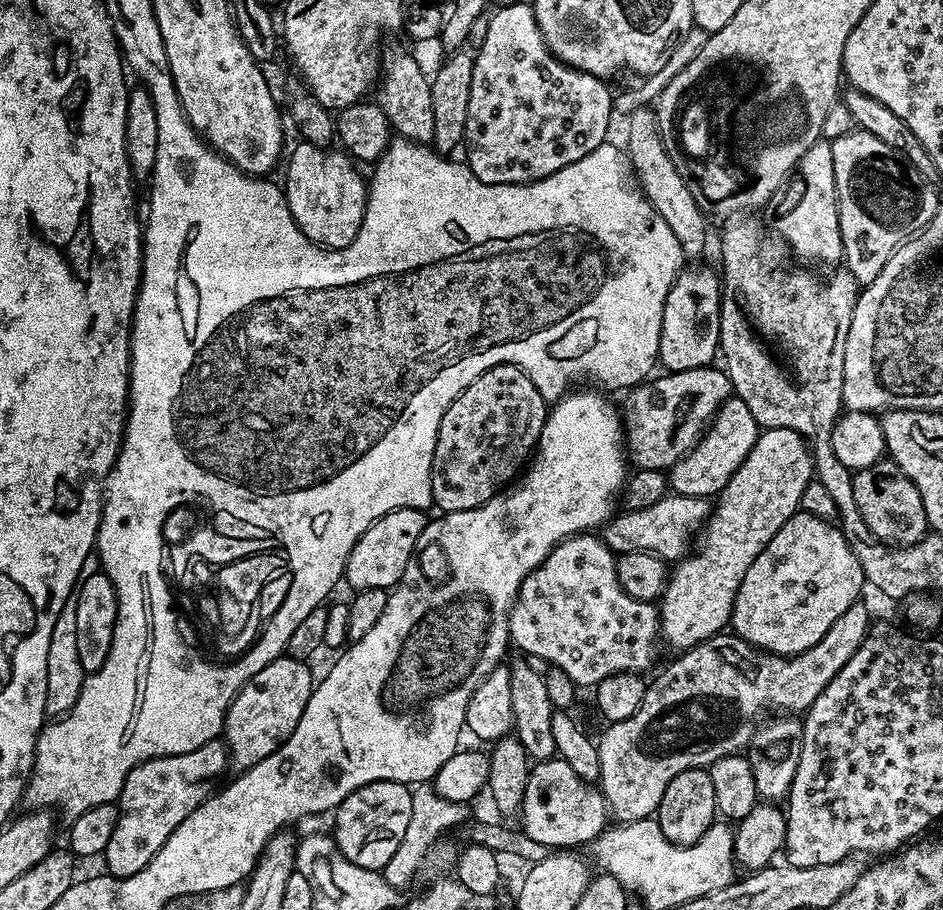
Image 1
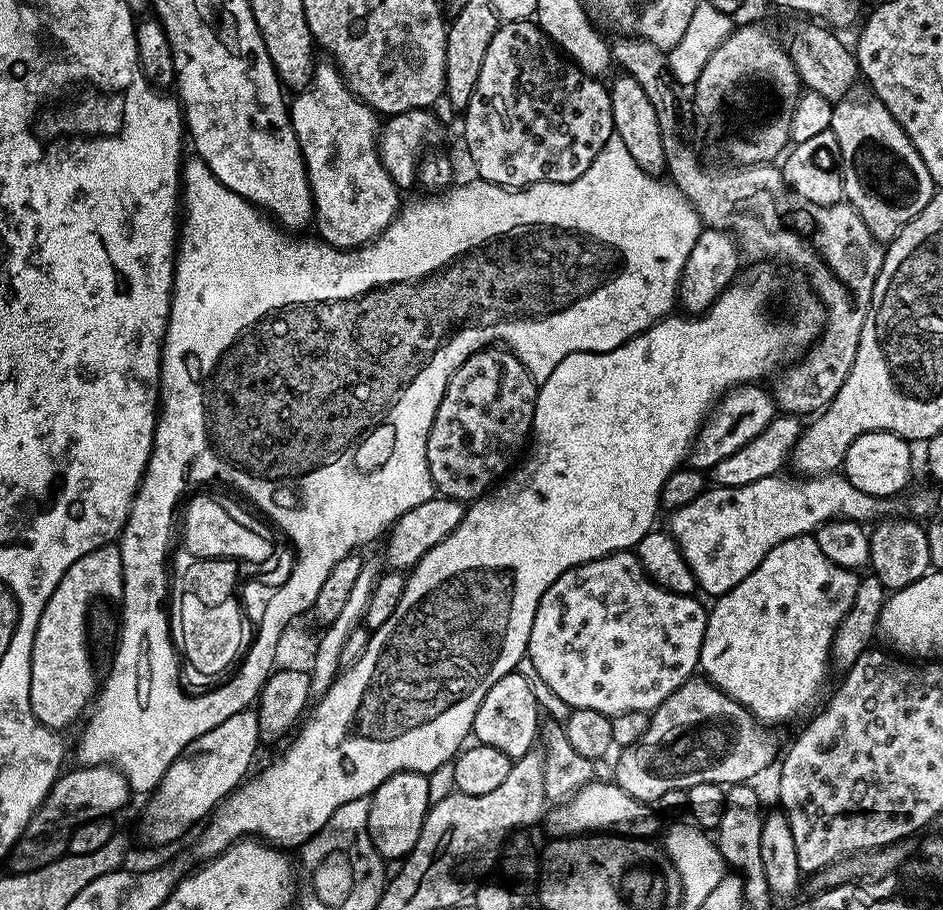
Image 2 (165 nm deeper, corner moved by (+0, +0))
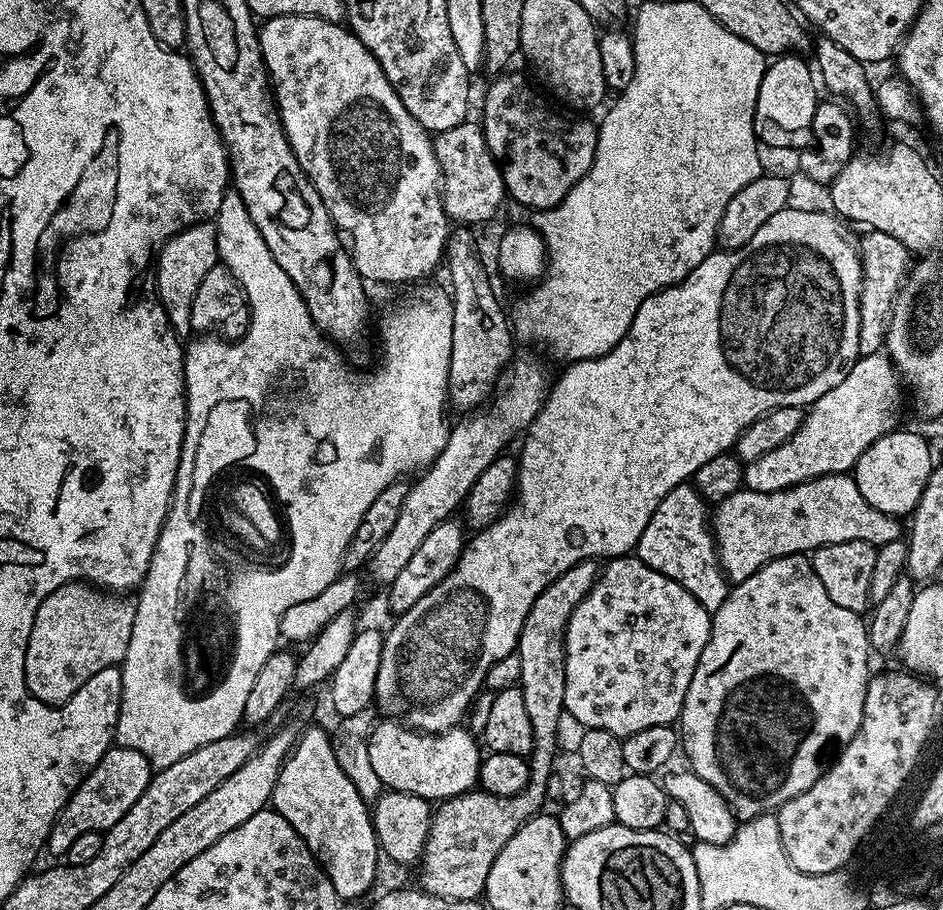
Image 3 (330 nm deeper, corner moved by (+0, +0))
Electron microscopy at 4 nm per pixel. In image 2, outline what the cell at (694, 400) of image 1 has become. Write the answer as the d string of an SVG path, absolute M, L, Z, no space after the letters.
M759 383L742 384L725 392L722 399L708 413L703 424L700 425L698 443L691 449L691 467L701 470L711 470L722 462L722 458L730 458L734 450L742 450L746 442L754 442L766 426L775 420L778 415L778 407L773 399L773 393L768 388L760 388Z

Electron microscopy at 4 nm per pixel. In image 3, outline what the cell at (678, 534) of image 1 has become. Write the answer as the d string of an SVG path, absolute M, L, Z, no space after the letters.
M831 472L773 492L743 487L715 505L710 523L720 565L733 585L741 584L772 560L811 554L823 544L861 540L879 546L902 536L901 521L870 506L870 502L862 498L855 479L843 472Z

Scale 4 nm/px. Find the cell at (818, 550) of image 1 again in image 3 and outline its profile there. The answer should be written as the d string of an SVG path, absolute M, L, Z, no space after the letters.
M807 555L783 556L762 566L750 578L735 585L729 591L726 602L717 612L712 613L712 629L706 642L706 650L702 650L702 658L698 658L698 666L694 670L694 678L690 678L690 686L686 690L684 705L678 721L678 736L682 741L682 752L688 755L687 767L702 782L710 782L724 801L732 807L737 821L752 820L755 816L775 813L790 798L798 798L823 774L830 761L858 734L858 726L862 722L866 690L870 679L868 672L868 625L865 617L854 610L846 610L846 606L838 606L830 594L826 594L826 586L822 586L818 574L814 574L814 566Z

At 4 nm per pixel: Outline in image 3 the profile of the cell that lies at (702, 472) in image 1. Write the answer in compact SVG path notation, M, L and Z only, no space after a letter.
M887 355L861 356L834 390L826 390L807 409L802 426L778 450L744 464L744 487L759 492L786 490L831 472L851 473L858 458L893 427L902 381Z

